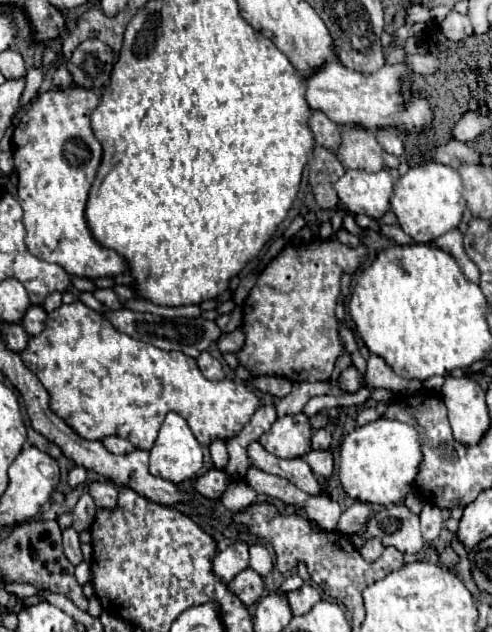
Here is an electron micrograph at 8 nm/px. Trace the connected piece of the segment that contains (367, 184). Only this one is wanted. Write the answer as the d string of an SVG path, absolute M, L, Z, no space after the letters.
M349 169L335 183L335 191L341 203L351 213L381 219L389 209L393 179L387 169L381 169L377 173L369 173L363 169L357 169L357 171Z

